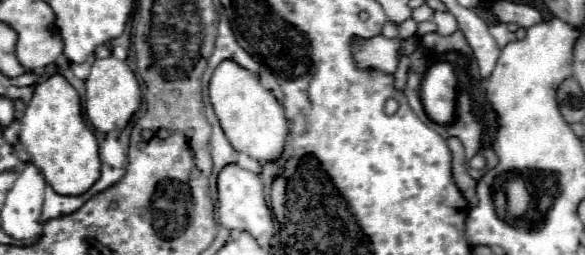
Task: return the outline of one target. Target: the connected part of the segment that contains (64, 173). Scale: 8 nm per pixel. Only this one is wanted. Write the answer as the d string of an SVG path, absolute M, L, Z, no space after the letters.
M53 75L35 87L33 99L21 119L19 141L39 167L47 183L61 195L81 195L101 177L97 139L81 115L81 99L63 75Z

